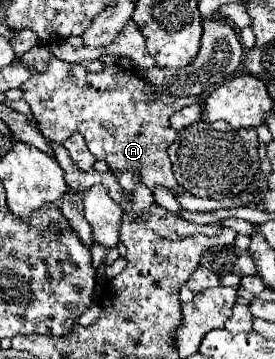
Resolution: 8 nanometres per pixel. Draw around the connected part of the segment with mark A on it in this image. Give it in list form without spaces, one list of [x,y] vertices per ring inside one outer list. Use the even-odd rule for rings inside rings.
[[[51,56],[47,70],[35,74],[21,90],[47,140],[61,144],[71,134],[79,132],[89,152],[97,160],[107,162],[111,172],[137,172],[141,182],[151,190],[163,186],[175,196],[185,192],[175,180],[167,156],[167,146],[177,136],[169,120],[177,110],[201,98],[175,98],[163,92],[149,92],[151,86],[147,86],[141,74],[123,70],[119,64],[105,66],[103,72],[87,72],[79,64],[63,62],[55,56]]]

